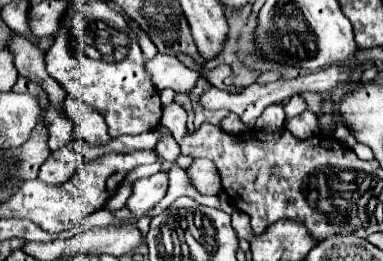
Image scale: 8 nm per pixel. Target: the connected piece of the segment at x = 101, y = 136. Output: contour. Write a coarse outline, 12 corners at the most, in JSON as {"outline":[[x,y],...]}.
{"outline":[[65,98],[77,134],[93,146],[111,140],[103,116],[85,102]]}

